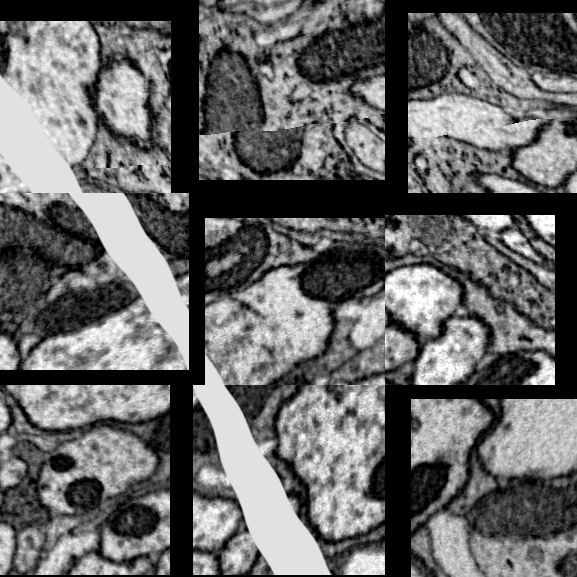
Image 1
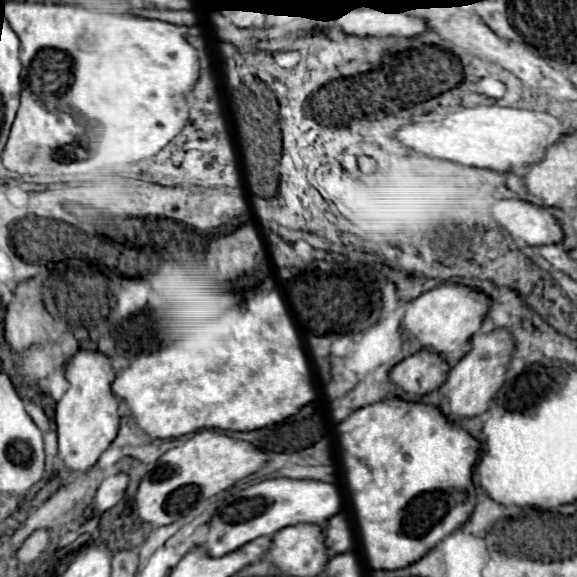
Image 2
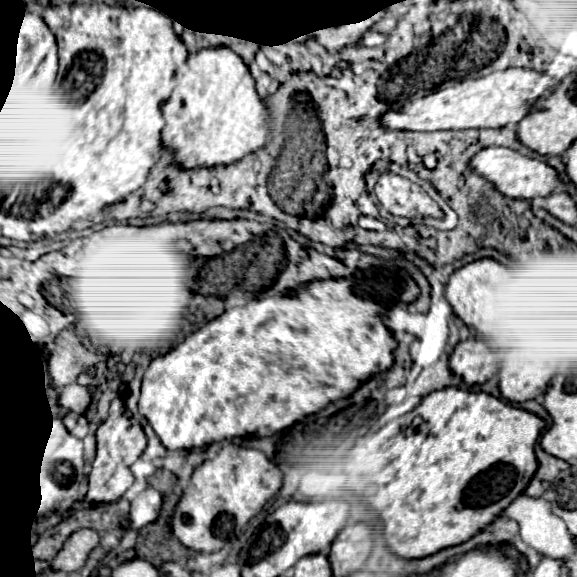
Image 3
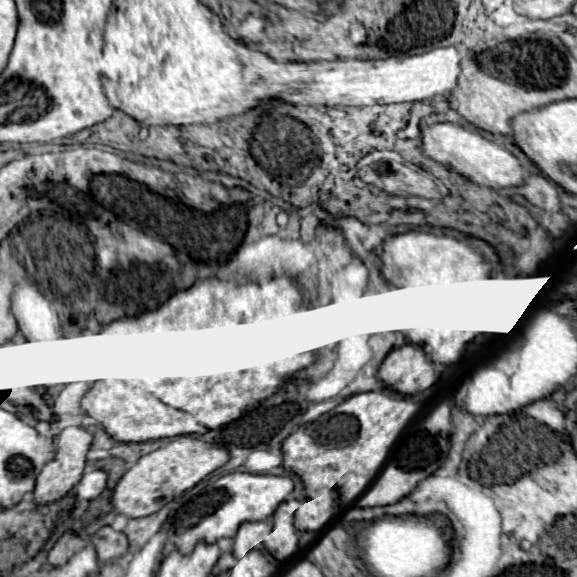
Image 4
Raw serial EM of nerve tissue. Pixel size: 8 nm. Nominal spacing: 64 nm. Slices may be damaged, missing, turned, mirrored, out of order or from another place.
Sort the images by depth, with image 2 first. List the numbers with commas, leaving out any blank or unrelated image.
2, 1, 3, 4

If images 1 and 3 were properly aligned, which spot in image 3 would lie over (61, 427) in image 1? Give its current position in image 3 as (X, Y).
(197, 442)

